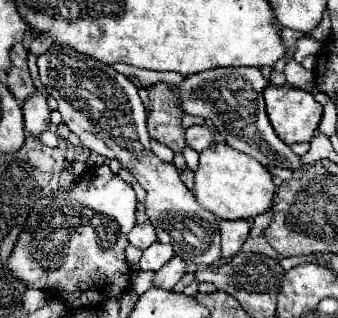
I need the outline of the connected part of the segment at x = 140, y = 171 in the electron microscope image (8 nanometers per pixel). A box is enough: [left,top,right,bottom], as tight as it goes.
[38,44,220,266]

